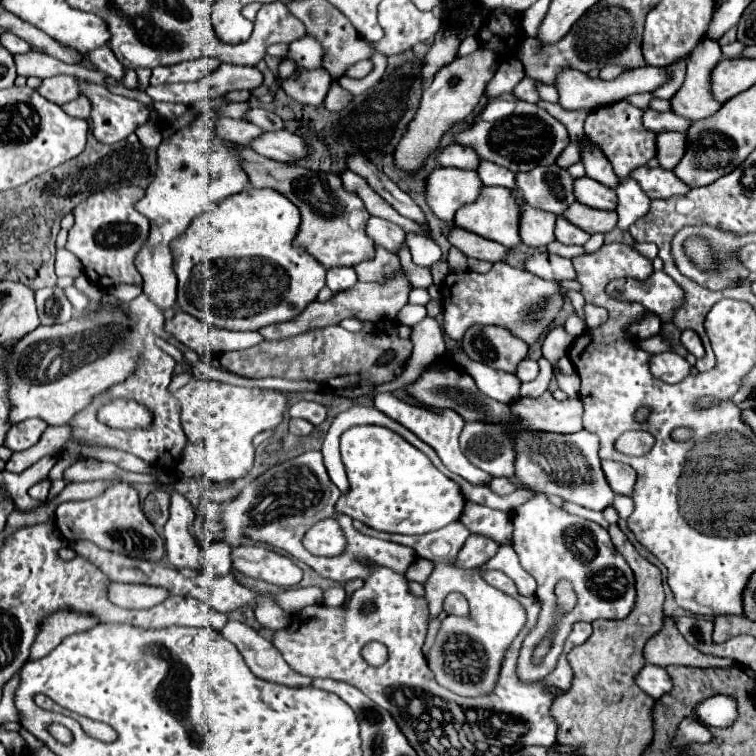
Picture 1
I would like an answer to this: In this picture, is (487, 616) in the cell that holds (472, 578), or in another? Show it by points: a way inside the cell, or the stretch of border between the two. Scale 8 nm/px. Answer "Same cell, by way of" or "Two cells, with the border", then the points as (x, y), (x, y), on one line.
Same cell, by way of (485, 596)

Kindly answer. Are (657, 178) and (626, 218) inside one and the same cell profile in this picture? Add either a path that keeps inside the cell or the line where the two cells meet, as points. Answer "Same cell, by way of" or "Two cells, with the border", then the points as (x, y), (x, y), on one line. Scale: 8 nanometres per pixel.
Two cells, with the border (630, 176), (633, 177), (642, 186), (642, 189), (648, 194), (648, 197), (650, 197), (650, 199), (653, 200)

